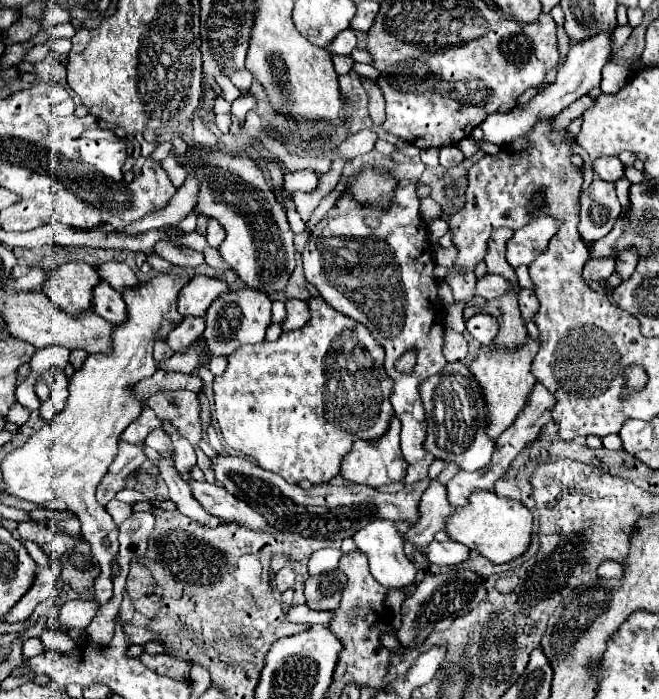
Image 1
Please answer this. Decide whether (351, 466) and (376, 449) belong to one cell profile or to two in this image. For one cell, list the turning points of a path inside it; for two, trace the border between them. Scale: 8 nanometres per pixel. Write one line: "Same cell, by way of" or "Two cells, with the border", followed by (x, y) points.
Same cell, by way of (365, 463)

